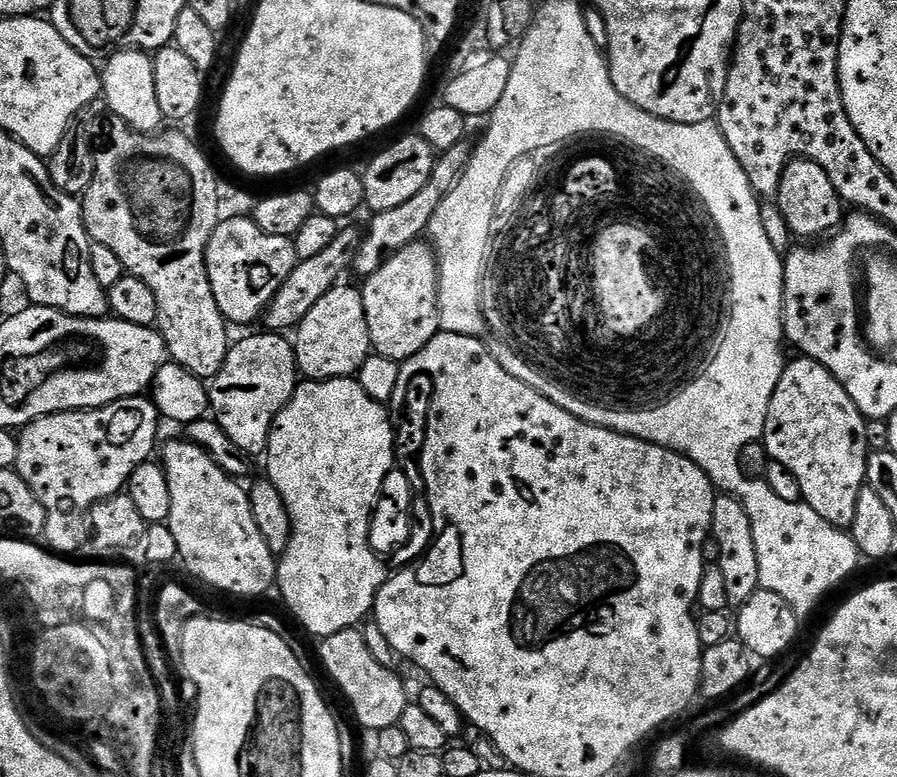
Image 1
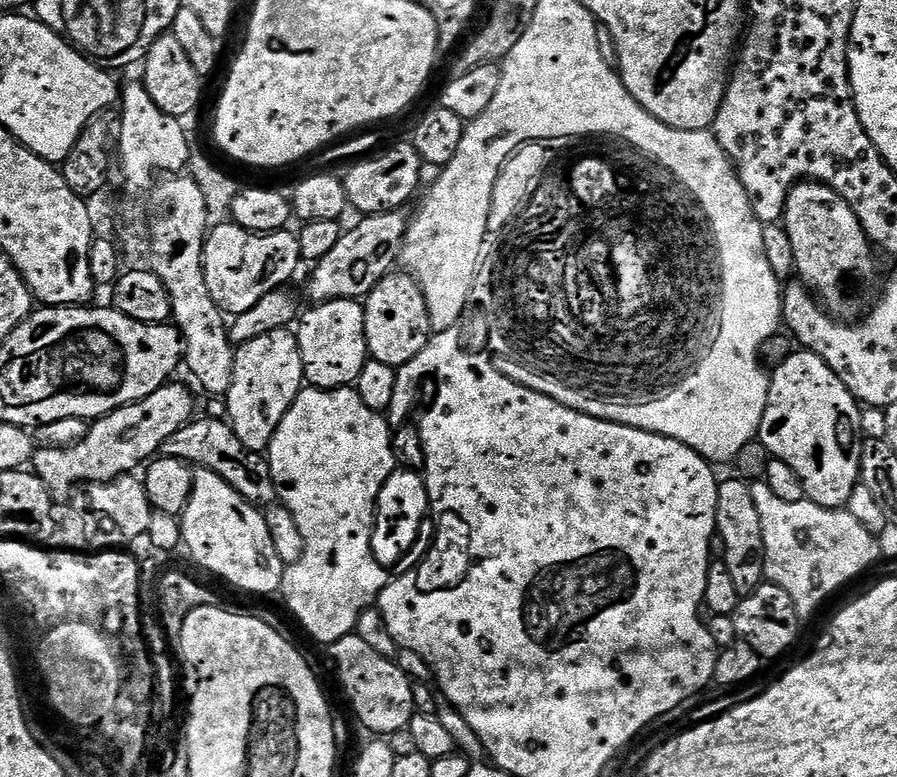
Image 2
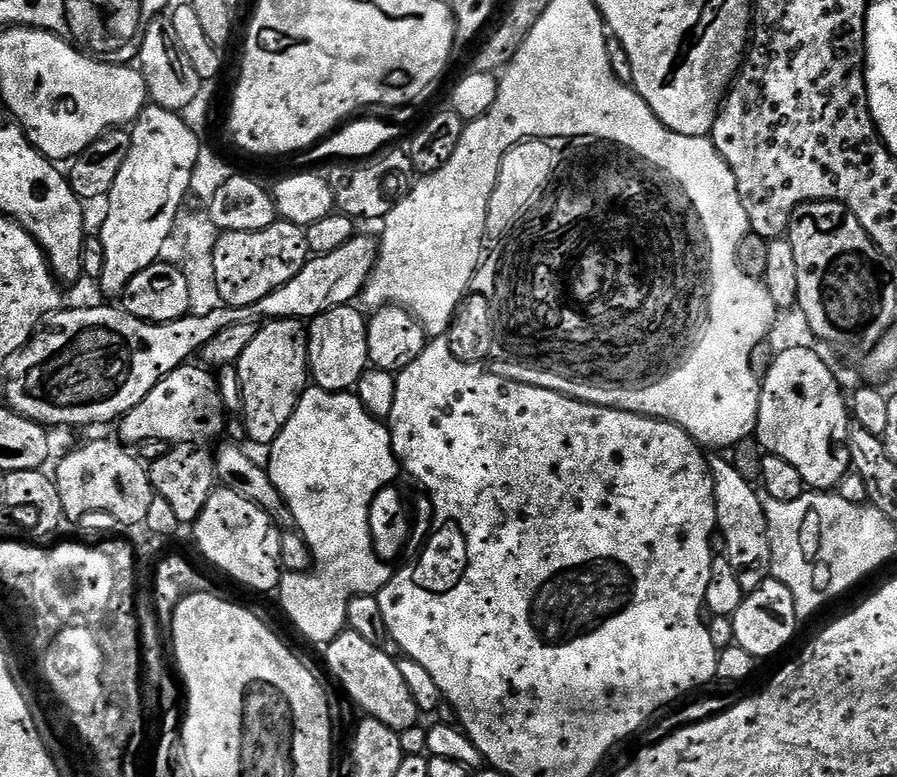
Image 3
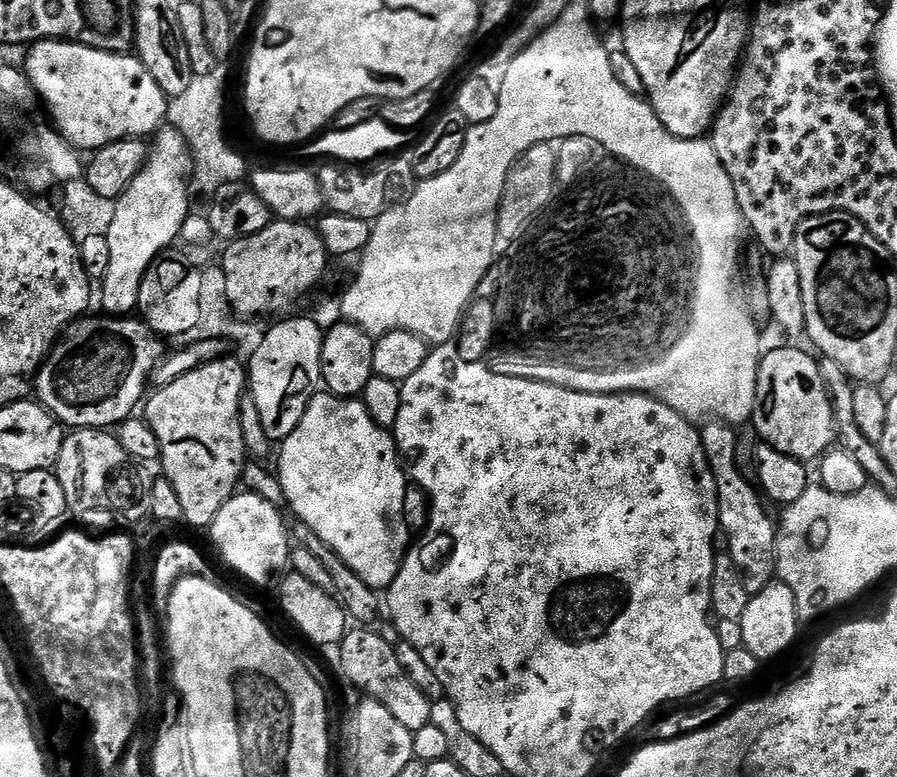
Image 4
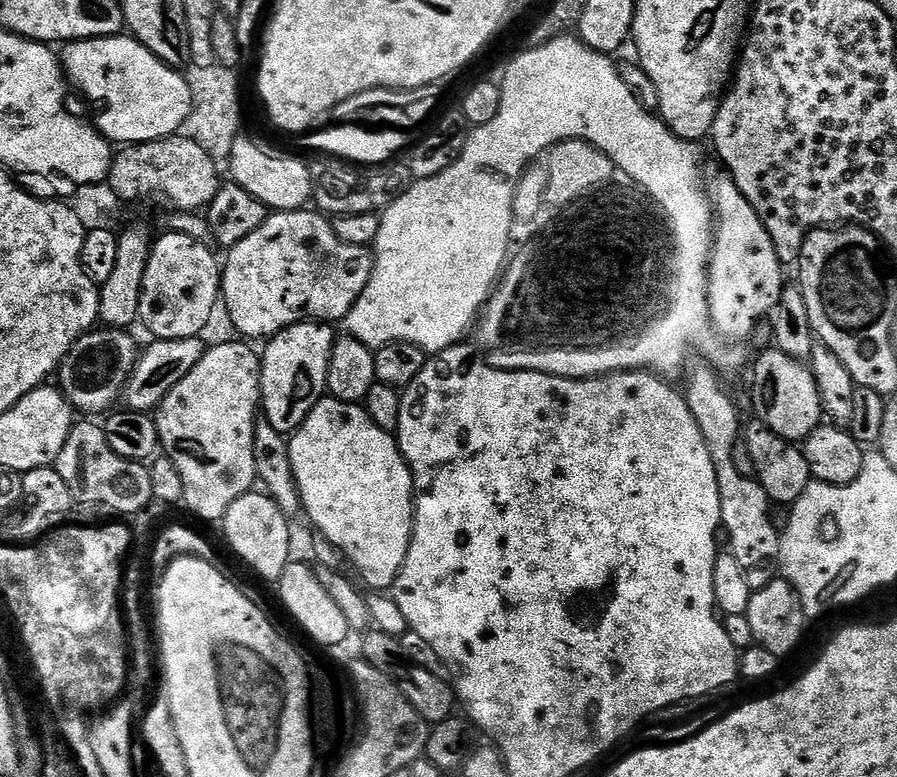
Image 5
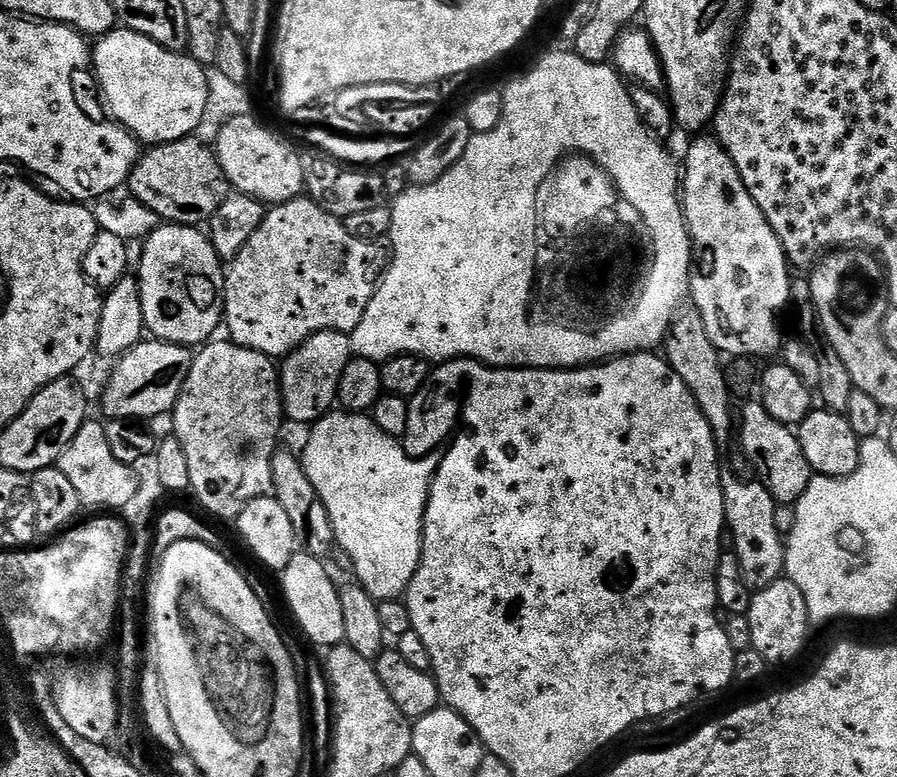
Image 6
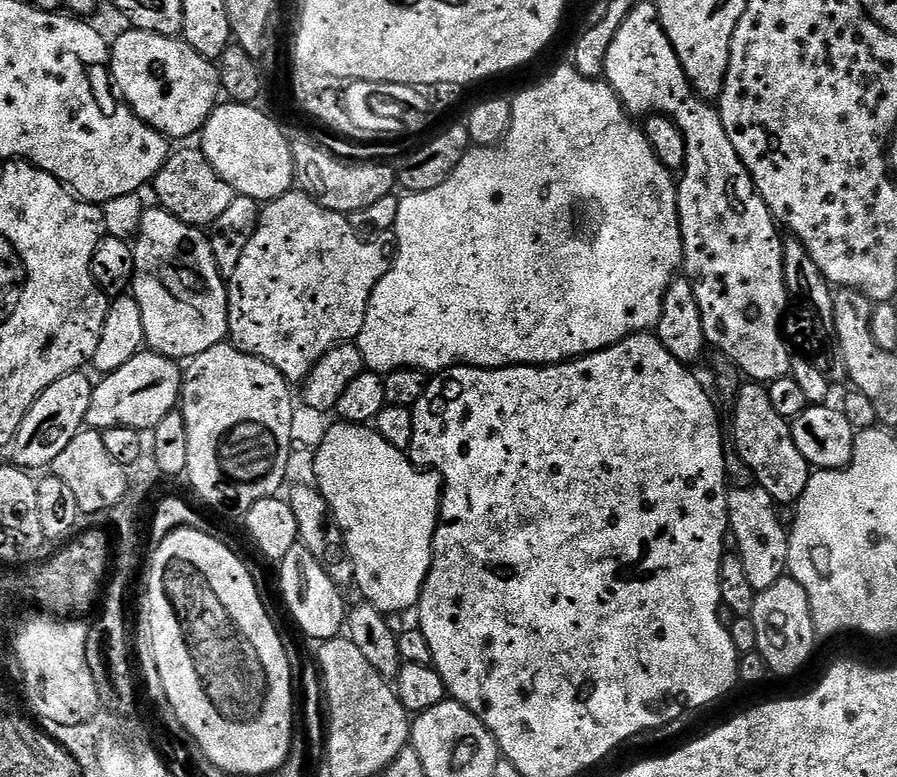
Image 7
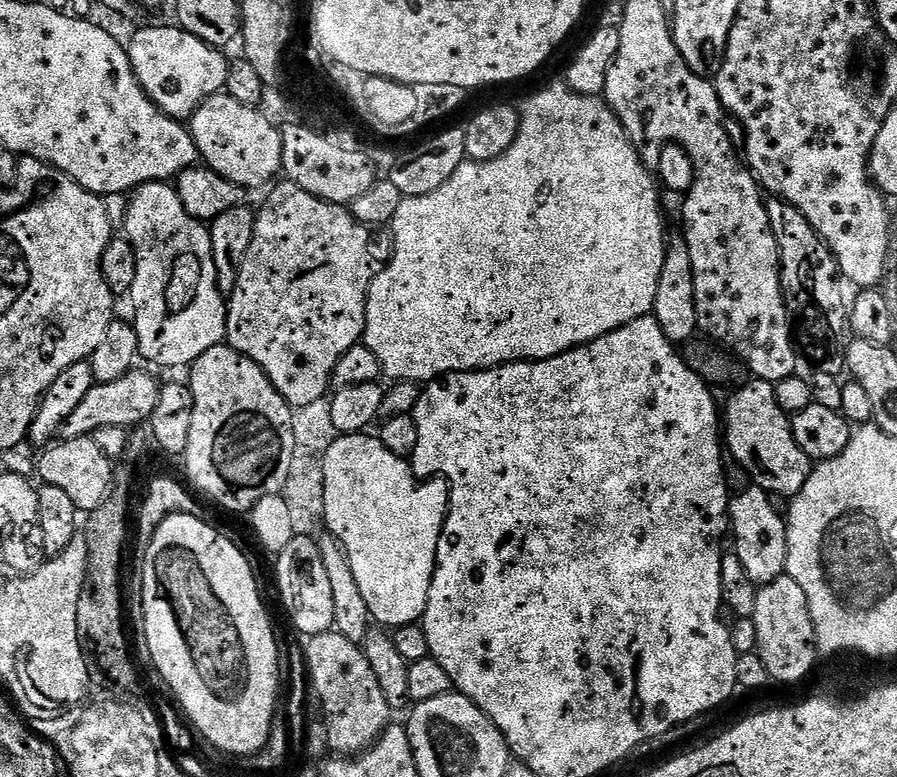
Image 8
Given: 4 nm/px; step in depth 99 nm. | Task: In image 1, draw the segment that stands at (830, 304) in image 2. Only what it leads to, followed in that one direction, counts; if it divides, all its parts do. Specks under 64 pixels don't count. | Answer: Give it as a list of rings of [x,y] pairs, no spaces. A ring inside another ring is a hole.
[[[803,158],[790,161],[782,170],[774,203],[782,210],[782,218],[786,218],[786,226],[796,238],[800,238],[800,236],[823,237],[825,234],[839,229],[846,215],[846,205],[837,196],[830,174],[826,174],[826,170],[822,170],[822,166],[818,166],[818,162]]]

